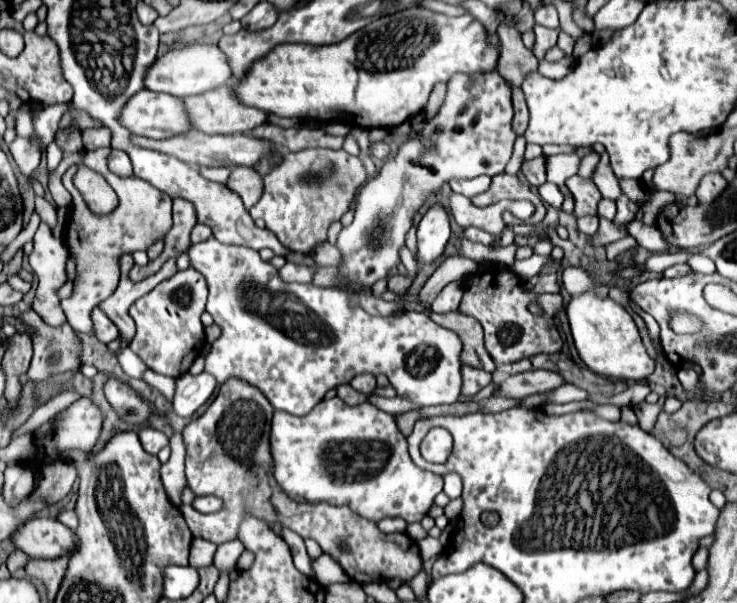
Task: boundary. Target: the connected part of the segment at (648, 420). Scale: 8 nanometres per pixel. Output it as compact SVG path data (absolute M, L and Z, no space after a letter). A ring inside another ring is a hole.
M639 402L633 406L637 418L639 418L639 426L645 430L645 432L651 432L659 412L661 412L661 406L659 404L647 404L647 402Z

